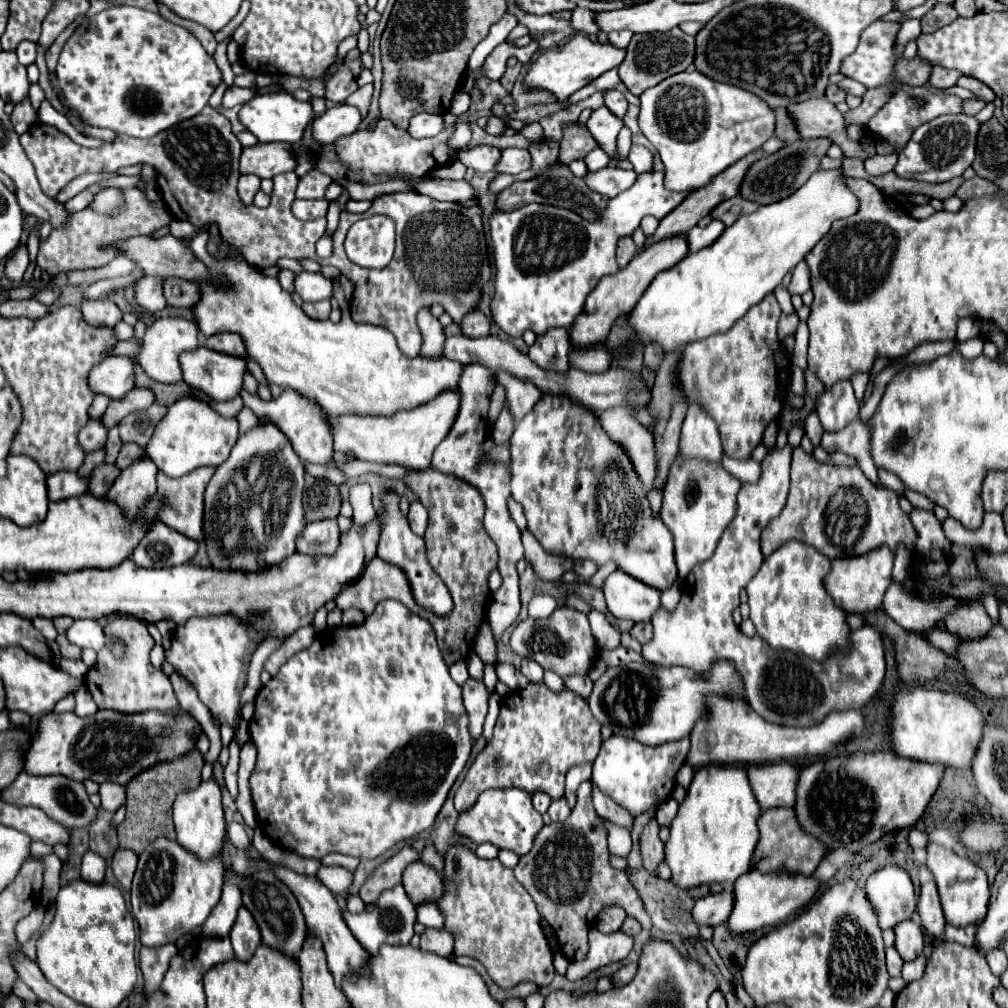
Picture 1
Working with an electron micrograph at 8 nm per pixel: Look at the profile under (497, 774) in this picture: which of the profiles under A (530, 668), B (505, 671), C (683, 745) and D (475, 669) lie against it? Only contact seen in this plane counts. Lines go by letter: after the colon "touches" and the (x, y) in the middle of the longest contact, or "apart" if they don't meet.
A: touches (535, 682)
B: touches (519, 688)
C: touches (598, 753)
D: apart

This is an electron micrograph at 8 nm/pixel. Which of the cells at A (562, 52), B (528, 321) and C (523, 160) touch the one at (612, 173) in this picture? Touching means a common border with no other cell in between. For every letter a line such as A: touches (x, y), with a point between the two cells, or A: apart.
A: apart
B: touches (625, 189)
C: apart

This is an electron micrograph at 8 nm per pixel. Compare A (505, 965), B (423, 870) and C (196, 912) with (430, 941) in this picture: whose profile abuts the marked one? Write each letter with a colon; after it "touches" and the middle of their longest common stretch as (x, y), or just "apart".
A: touches (452, 938)
B: apart
C: apart

